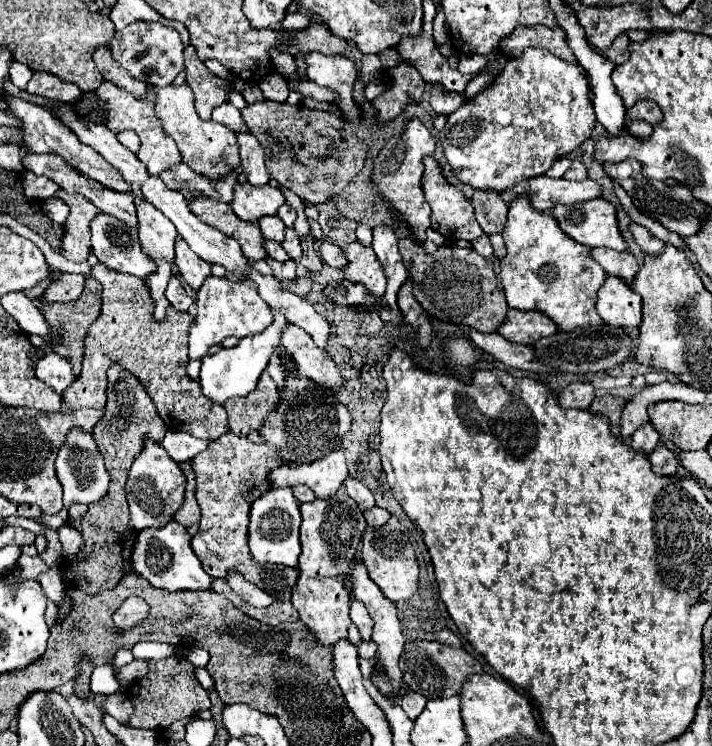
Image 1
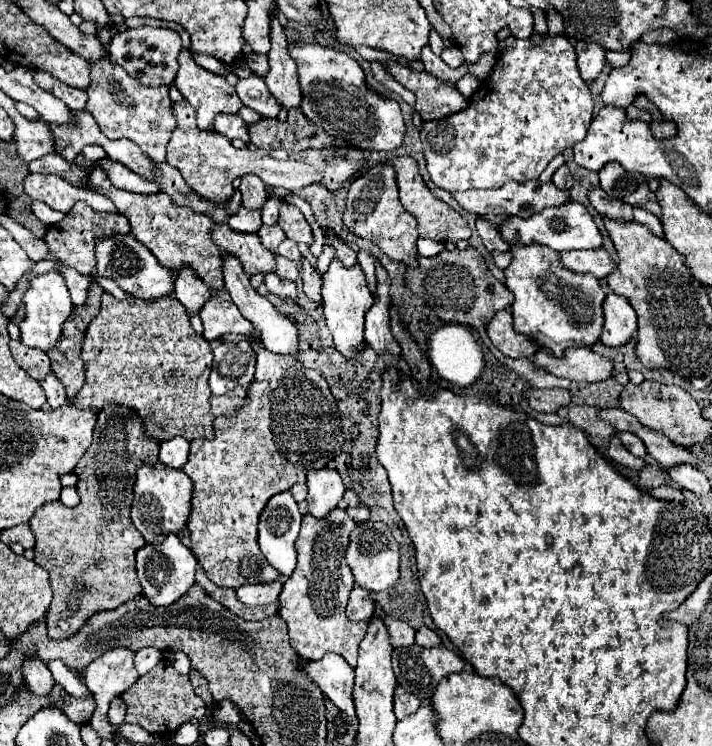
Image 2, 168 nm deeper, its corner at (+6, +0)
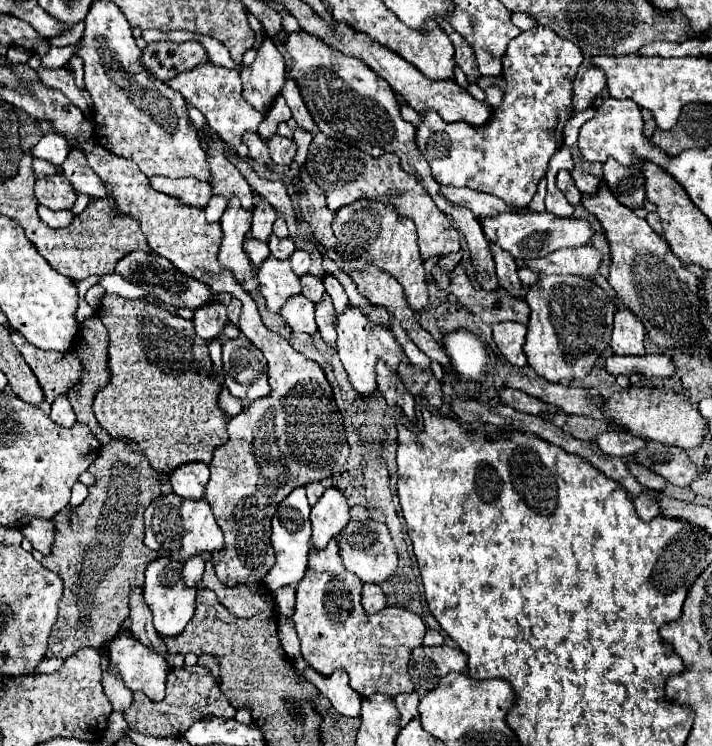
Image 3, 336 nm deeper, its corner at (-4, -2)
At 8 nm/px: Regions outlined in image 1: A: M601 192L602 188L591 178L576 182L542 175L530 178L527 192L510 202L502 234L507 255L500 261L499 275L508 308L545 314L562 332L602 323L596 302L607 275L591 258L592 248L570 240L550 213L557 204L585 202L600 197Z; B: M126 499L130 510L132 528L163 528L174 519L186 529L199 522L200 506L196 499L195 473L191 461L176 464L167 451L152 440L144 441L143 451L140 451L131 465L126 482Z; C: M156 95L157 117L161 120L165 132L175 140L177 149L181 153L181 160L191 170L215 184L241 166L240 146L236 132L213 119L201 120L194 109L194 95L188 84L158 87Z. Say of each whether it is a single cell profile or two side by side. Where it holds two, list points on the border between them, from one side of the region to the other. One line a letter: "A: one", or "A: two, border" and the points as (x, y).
A: two, border (524, 194), (535, 209), (549, 212)
B: two, border (180, 465), (180, 470), (186, 483), (182, 503), (174, 513), (174, 518)
C: one

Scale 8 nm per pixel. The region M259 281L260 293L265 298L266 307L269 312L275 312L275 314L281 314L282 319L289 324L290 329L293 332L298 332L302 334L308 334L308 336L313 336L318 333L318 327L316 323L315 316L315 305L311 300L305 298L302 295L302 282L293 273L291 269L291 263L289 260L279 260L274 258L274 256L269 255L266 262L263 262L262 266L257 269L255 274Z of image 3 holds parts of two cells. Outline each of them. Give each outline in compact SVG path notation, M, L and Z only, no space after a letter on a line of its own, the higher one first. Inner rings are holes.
M269 255L267 261L257 269L255 276L269 312L281 313L283 305L291 297L302 294L302 282L293 273L288 259L279 260Z
M299 294L298 297L291 297L290 301L283 305L280 314L293 332L308 334L312 337L318 333L315 305L311 300Z

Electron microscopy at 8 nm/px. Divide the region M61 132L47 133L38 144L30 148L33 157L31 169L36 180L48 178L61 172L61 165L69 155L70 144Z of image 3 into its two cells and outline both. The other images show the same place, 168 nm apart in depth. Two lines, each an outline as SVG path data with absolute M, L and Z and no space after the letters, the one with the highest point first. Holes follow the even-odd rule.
M61 132L47 133L42 136L38 144L30 148L30 155L33 159L40 158L47 161L48 165L54 166L61 172L61 165L69 155L71 147L68 141Z
M40 158L32 160L31 169L36 180L48 178L48 176L54 176L54 174L59 173L54 166L48 165L47 161L40 160Z

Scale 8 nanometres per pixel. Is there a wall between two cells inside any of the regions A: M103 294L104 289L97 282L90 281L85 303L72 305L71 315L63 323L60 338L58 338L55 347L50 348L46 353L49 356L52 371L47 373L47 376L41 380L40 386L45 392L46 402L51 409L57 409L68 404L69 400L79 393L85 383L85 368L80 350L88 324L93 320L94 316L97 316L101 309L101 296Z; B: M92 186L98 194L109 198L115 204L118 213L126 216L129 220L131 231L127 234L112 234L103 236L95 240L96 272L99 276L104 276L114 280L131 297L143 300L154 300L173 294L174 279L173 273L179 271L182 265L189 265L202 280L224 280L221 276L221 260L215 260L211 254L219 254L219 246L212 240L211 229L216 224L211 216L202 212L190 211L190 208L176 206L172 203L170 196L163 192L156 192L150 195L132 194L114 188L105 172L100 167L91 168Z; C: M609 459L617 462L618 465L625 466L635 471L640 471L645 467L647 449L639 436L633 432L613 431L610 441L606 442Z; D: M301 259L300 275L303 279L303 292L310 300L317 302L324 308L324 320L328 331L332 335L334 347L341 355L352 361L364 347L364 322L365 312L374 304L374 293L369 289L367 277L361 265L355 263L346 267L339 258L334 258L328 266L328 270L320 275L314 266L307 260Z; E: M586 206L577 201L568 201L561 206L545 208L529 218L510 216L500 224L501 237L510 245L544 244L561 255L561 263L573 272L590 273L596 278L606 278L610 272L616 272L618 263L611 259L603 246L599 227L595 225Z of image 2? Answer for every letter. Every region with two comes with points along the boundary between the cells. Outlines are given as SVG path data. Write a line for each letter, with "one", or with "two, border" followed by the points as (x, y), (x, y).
A: two, border (53, 371), (62, 385), (69, 399)
B: two, border (129, 233), (142, 243), (162, 265), (173, 272)
C: two, border (618, 433), (620, 441), (626, 448), (644, 460)
D: two, border (322, 275), (319, 292), (322, 304)
E: two, border (602, 247), (581, 249), (560, 252)

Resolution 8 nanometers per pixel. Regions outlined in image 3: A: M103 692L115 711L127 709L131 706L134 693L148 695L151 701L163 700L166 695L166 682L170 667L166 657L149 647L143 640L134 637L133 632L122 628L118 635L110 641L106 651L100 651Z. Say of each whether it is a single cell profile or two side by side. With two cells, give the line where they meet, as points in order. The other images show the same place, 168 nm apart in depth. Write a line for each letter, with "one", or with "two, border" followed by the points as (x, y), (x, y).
A: two, border (107, 650), (109, 667), (115, 670), (123, 683), (134, 692)

